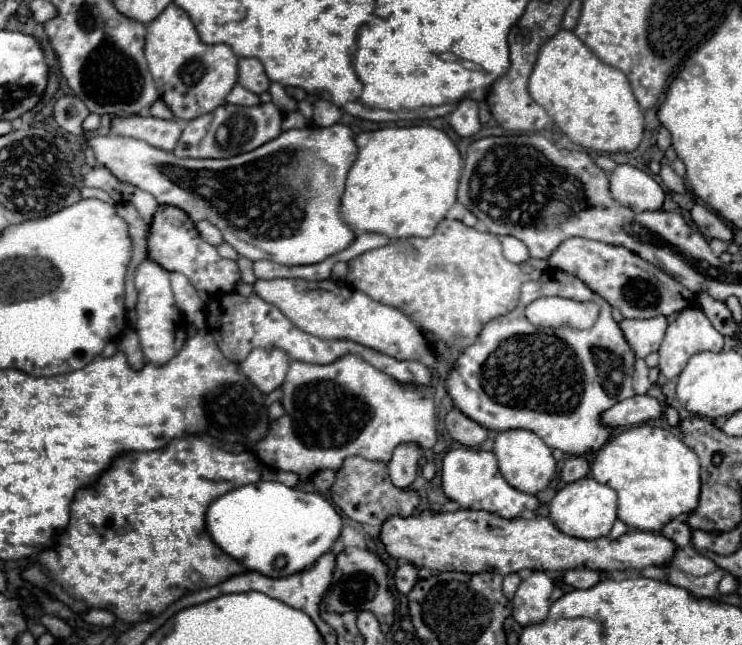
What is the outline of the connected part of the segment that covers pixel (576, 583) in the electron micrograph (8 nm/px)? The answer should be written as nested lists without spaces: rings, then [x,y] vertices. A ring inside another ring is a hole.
[[[576,568],[576,570],[566,570],[564,582],[572,588],[592,588],[600,582],[600,574],[596,570],[588,568]]]

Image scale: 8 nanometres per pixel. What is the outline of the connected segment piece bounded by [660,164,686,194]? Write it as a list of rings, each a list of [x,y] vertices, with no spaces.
[[[664,164],[664,166],[662,166],[662,170],[660,170],[660,178],[662,178],[662,182],[664,182],[672,192],[682,194],[682,192],[686,190],[686,188],[684,188],[684,180],[672,170],[670,164]]]

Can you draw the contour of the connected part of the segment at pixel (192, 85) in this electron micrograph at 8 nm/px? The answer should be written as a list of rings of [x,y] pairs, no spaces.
[[[170,4],[156,20],[152,20],[146,26],[146,48],[144,48],[144,52],[146,52],[148,70],[154,78],[158,94],[164,100],[164,104],[172,110],[174,118],[178,118],[178,120],[194,120],[200,114],[210,114],[218,106],[224,106],[226,96],[230,94],[232,86],[238,80],[238,58],[232,52],[232,48],[228,44],[212,44],[210,46],[210,44],[200,42],[198,32],[196,32],[192,20],[188,18],[188,14],[174,4]]]

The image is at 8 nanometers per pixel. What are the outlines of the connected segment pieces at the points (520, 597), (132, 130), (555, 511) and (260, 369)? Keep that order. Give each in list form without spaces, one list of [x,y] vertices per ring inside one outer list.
[[[532,570],[532,574],[524,578],[522,584],[518,586],[516,596],[512,600],[514,620],[522,626],[532,622],[542,622],[548,616],[552,588],[554,582],[544,570]]]
[[[130,116],[130,118],[114,118],[112,132],[118,136],[144,140],[160,150],[174,150],[180,140],[182,126],[178,120],[162,120],[154,116]]]
[[[582,478],[572,484],[566,484],[550,502],[550,518],[552,522],[568,536],[582,538],[582,540],[594,540],[608,536],[612,530],[612,524],[616,522],[616,492],[596,482],[594,478]]]
[[[256,348],[244,362],[240,362],[240,370],[262,394],[270,394],[284,382],[288,364],[290,358],[286,352],[278,348]]]

